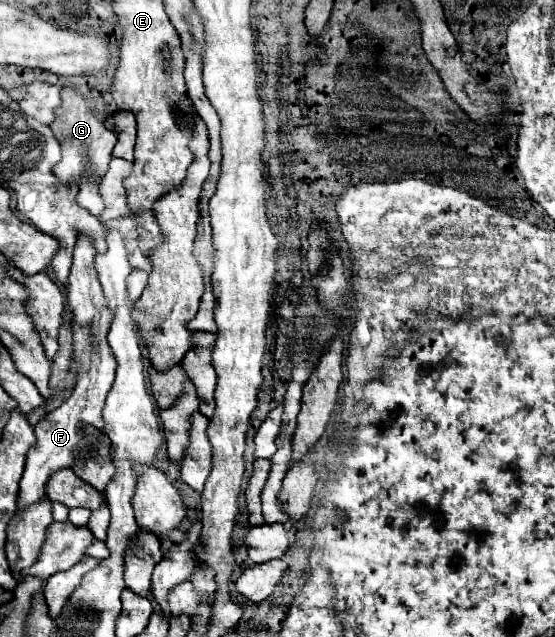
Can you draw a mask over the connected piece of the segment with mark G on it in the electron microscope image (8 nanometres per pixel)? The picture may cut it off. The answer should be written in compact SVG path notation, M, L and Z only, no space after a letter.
M63 88L61 90L61 106L57 106L55 110L55 120L49 126L53 130L53 136L57 138L63 158L57 162L57 166L53 166L53 176L63 184L63 186L71 186L71 184L81 184L81 180L89 174L85 160L91 160L95 166L95 174L103 176L105 170L109 168L109 160L111 160L111 150L117 142L117 136L113 132L109 132L105 128L103 116L95 114L91 110L91 104L73 88Z

